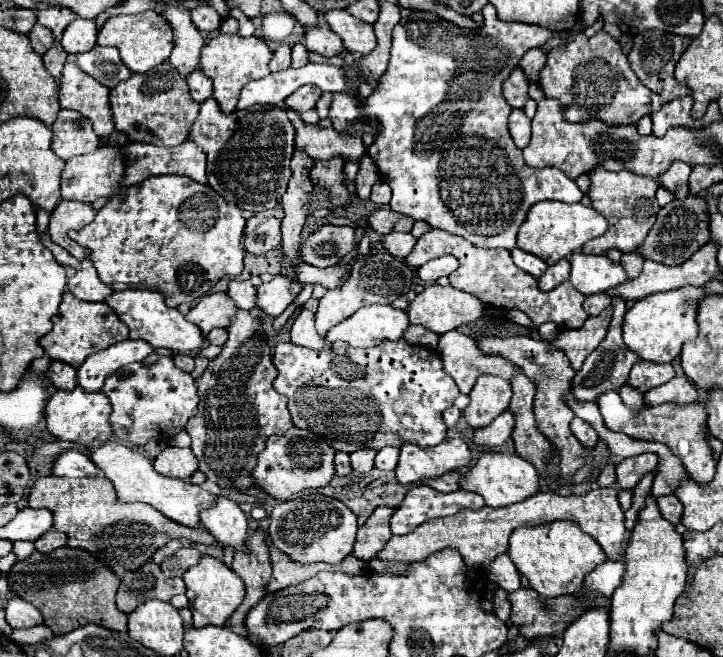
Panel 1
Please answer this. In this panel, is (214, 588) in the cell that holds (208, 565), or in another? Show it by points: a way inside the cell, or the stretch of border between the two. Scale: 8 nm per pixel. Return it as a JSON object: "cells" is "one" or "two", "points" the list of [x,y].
{"cells":"one","points":[[211,577]]}

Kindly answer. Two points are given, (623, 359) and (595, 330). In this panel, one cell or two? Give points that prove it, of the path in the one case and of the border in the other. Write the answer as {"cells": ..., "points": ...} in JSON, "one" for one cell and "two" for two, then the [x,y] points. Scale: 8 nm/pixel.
{"cells":"two","points":[[576,371],[582,368],[584,360],[606,337],[613,314],[613,306],[611,305]]}

